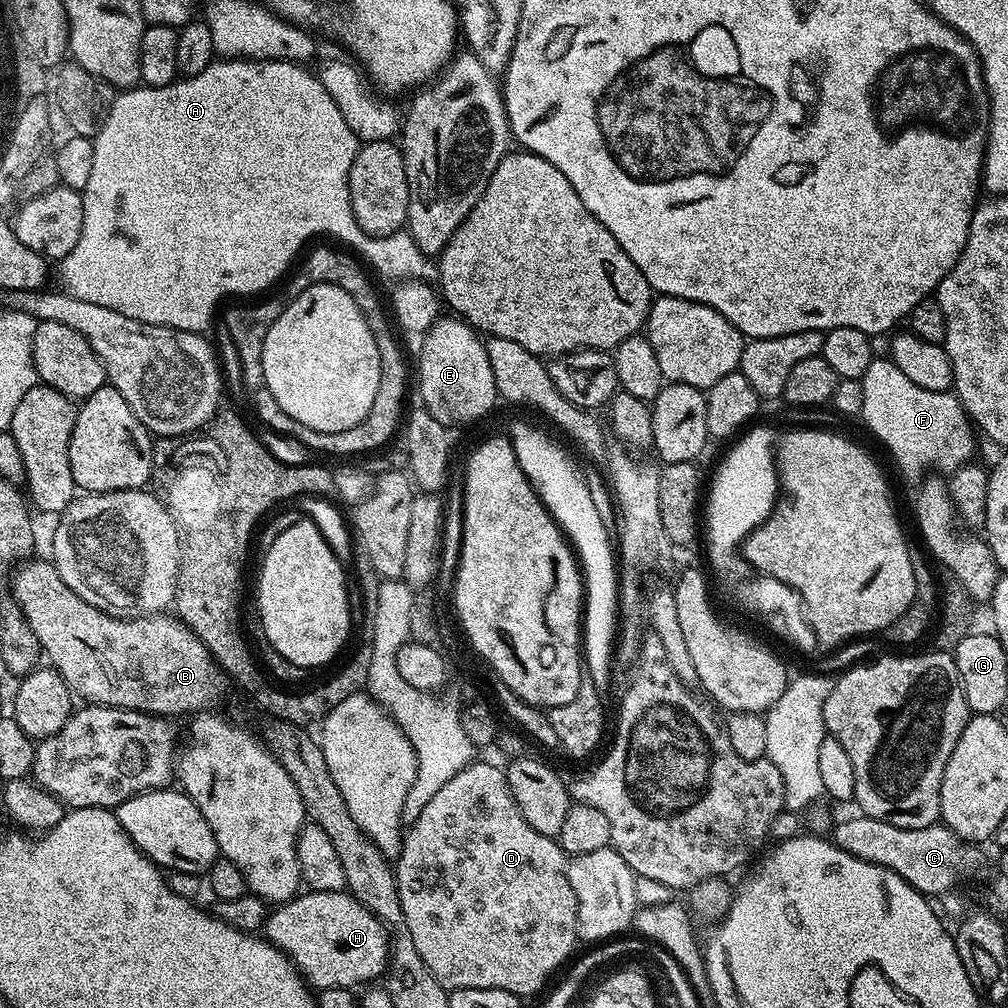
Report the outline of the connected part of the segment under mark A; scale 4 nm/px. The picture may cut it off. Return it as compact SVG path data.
M216 58L210 66L206 66L206 70L193 76L177 78L166 86L123 89L113 99L110 114L102 130L92 140L94 167L82 189L82 234L78 234L74 250L70 250L70 254L58 261L59 287L74 298L82 298L82 302L98 302L98 306L118 310L118 314L126 314L126 318L134 318L138 322L204 334L212 324L216 307L217 312L221 307L220 299L223 296L248 298L251 297L248 296L251 292L260 292L263 288L270 287L291 266L292 259L299 254L300 247L311 236L333 236L334 239L341 240L336 241L341 245L349 244L344 246L351 249L373 273L381 272L386 279L392 280L391 282L400 282L405 278L435 277L438 272L437 265L428 261L431 260L429 253L421 252L412 235L406 230L389 236L371 236L362 230L362 226L358 226L350 202L350 166L354 166L354 158L361 143L354 130L346 126L342 110L338 110L334 98L330 98L330 94L326 92L326 86L322 86L319 75L294 60Z

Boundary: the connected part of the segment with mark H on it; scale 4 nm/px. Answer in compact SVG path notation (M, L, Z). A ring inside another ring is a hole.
M347 890L338 892L305 891L297 894L283 904L273 907L267 913L262 925L263 939L280 949L292 962L293 968L304 977L313 989L321 988L350 988L356 984L372 980L375 976L383 977L388 967L388 949L390 933L380 917L374 915L362 902L352 897Z

